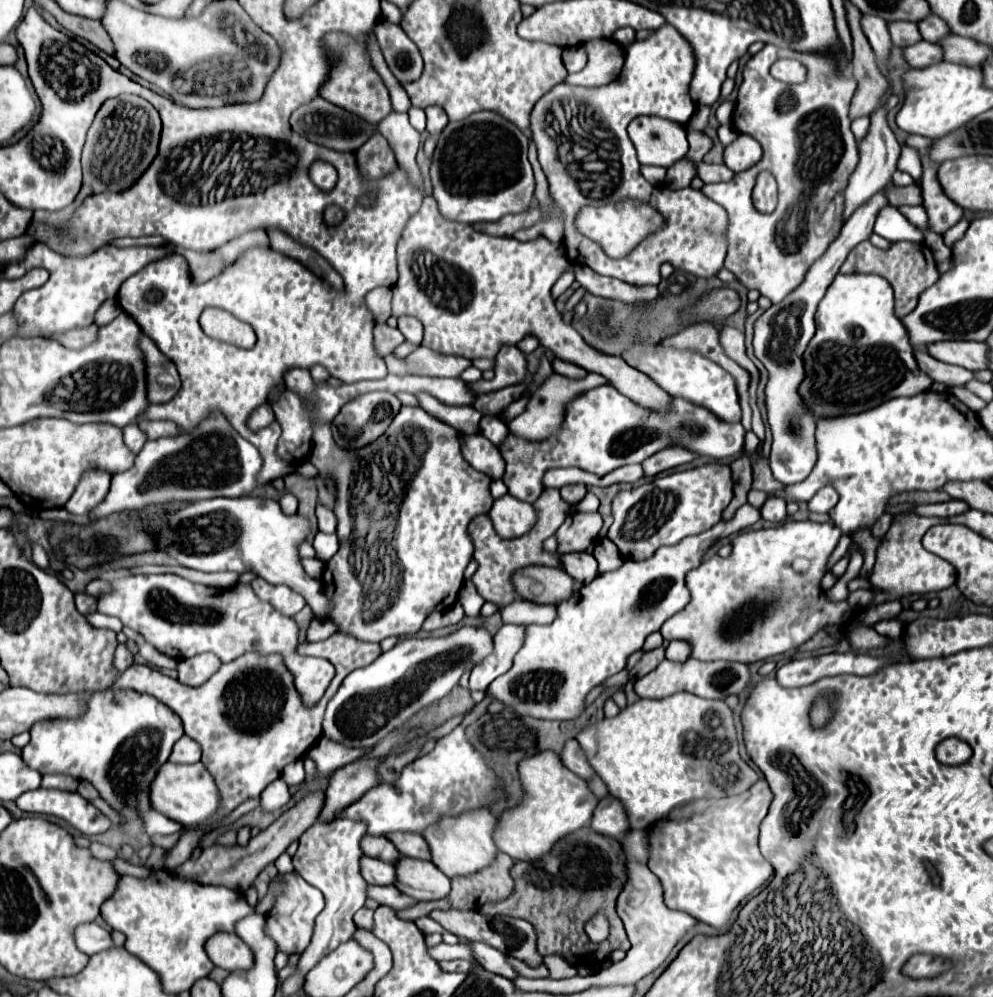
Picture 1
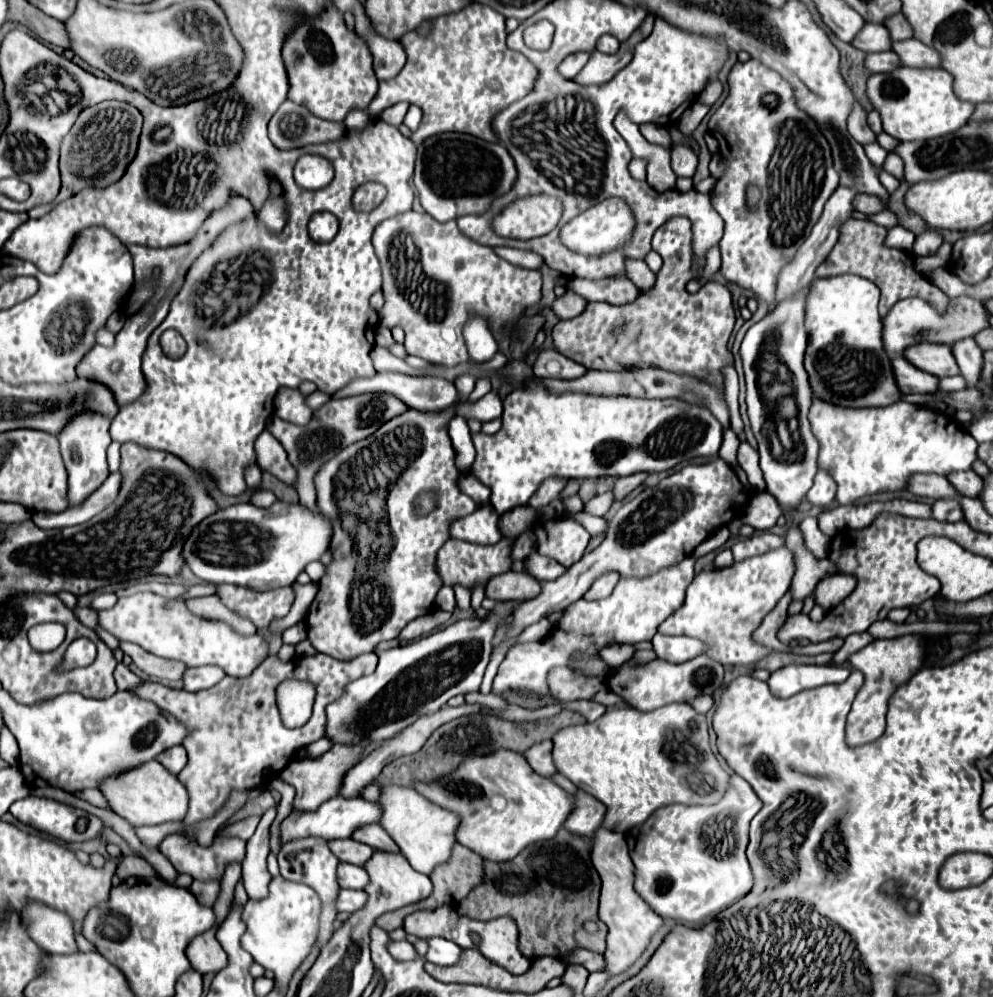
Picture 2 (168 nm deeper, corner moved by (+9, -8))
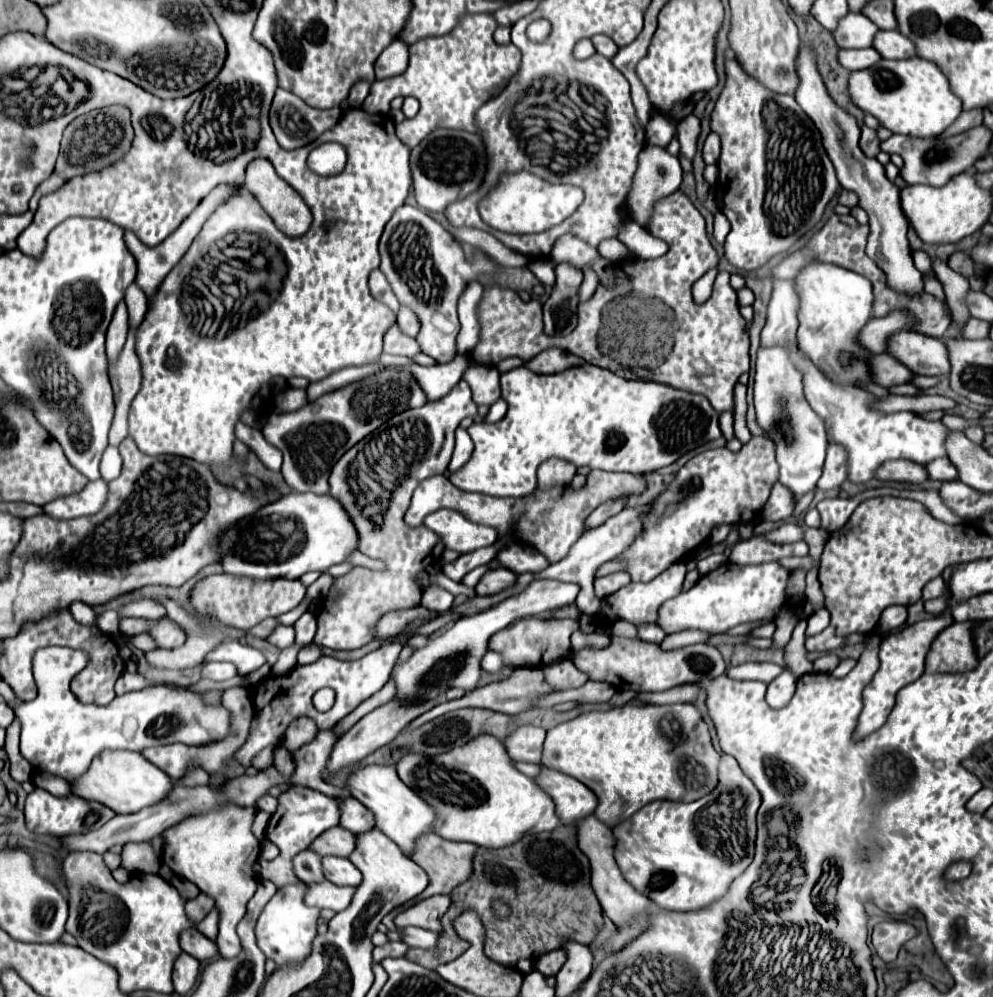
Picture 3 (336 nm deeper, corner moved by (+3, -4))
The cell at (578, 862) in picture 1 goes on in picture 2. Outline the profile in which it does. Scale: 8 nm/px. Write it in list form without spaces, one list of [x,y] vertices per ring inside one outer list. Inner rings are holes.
[[[563,828],[555,838],[527,846],[515,860],[507,860],[507,862],[483,860],[483,882],[475,886],[475,890],[471,890],[471,894],[467,894],[463,902],[459,902],[457,912],[473,920],[493,920],[499,916],[513,918],[519,926],[519,952],[529,960],[541,956],[559,958],[559,954],[565,956],[575,948],[585,948],[603,954],[607,926],[597,918],[601,880],[591,864],[589,850],[591,850],[591,838],[571,834],[569,830]],[[587,920],[593,920],[597,924],[597,932],[591,934],[583,928]]]

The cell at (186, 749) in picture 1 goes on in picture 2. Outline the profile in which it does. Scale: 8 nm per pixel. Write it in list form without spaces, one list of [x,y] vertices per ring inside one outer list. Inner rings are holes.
[[[175,746],[165,750],[163,754],[159,754],[159,758],[155,758],[157,762],[161,762],[171,774],[179,774],[179,770],[187,764],[187,752],[183,746]]]

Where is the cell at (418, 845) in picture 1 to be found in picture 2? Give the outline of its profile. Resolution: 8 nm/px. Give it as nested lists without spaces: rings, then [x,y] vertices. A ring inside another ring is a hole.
[[[359,826],[359,830],[355,830],[355,834],[353,834],[353,840],[363,842],[375,850],[399,852],[397,844],[389,838],[389,834],[381,826]]]

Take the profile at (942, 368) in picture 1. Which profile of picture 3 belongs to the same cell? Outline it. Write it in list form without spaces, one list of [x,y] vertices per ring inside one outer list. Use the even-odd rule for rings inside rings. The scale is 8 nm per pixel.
[[[879,354],[873,356],[873,378],[877,378],[877,384],[891,388],[899,384],[909,384],[915,374],[891,354]]]

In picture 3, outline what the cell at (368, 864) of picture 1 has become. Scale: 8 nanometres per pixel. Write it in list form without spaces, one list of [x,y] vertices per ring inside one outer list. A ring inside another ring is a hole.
[[[325,856],[325,878],[337,886],[359,886],[363,874],[349,858]]]

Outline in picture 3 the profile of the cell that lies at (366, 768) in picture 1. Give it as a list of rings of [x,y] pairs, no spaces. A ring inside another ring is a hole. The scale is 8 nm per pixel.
[[[519,668],[519,670],[513,670],[513,674],[511,674],[507,680],[503,680],[503,682],[487,684],[487,686],[481,686],[481,688],[477,688],[477,690],[473,690],[473,692],[467,692],[467,694],[465,694],[463,698],[459,698],[459,700],[451,700],[451,702],[441,702],[441,704],[437,704],[435,708],[431,708],[431,710],[427,710],[425,714],[421,714],[419,718],[415,718],[405,730],[407,730],[407,732],[413,732],[413,730],[417,730],[419,726],[423,726],[425,722],[431,722],[431,720],[435,720],[435,718],[439,718],[439,716],[443,716],[443,714],[447,714],[447,712],[459,710],[459,708],[487,708],[487,710],[503,712],[503,714],[519,714],[519,712],[523,712],[523,710],[529,708],[529,702],[531,702],[533,698],[537,698],[537,696],[541,696],[541,694],[545,694],[545,692],[551,692],[551,690],[553,690],[553,688],[549,688],[549,686],[545,684],[545,680],[543,680],[543,672],[541,672],[541,670],[525,670],[525,668]]]

